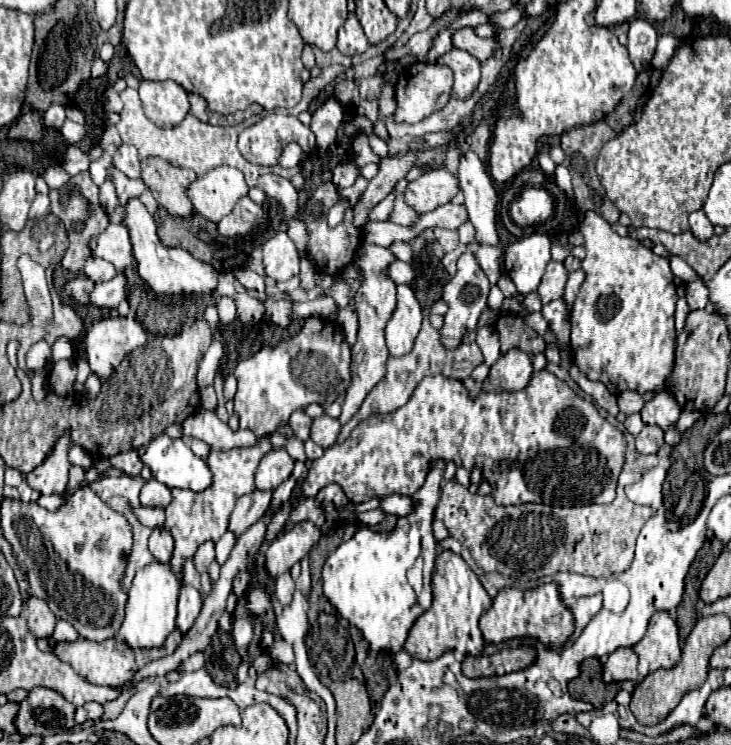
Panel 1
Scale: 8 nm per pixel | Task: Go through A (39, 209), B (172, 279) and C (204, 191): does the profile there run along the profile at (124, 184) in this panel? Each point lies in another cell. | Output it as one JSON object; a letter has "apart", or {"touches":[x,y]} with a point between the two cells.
{"A":"apart","B":{"touches":[129,199]},"C":"apart"}

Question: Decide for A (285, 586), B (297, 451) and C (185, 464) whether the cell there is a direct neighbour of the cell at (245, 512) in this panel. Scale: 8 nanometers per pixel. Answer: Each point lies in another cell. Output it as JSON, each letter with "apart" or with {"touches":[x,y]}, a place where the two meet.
{"A":"apart","B":"apart","C":"apart"}

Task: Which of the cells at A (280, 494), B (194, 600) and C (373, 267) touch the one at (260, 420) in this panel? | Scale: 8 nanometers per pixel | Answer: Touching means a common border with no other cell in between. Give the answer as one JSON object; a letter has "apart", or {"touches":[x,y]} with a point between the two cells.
{"A":"apart","B":"apart","C":{"touches":[349,371]}}

